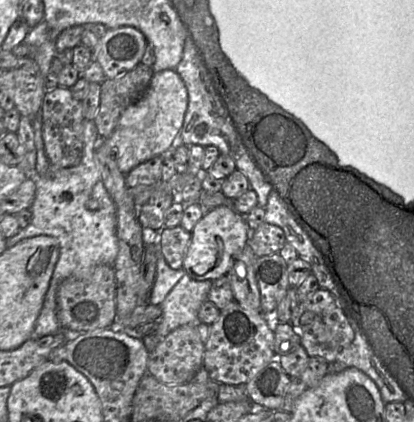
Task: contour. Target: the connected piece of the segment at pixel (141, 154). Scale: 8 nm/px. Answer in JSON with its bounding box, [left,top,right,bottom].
[103,70,187,176]

